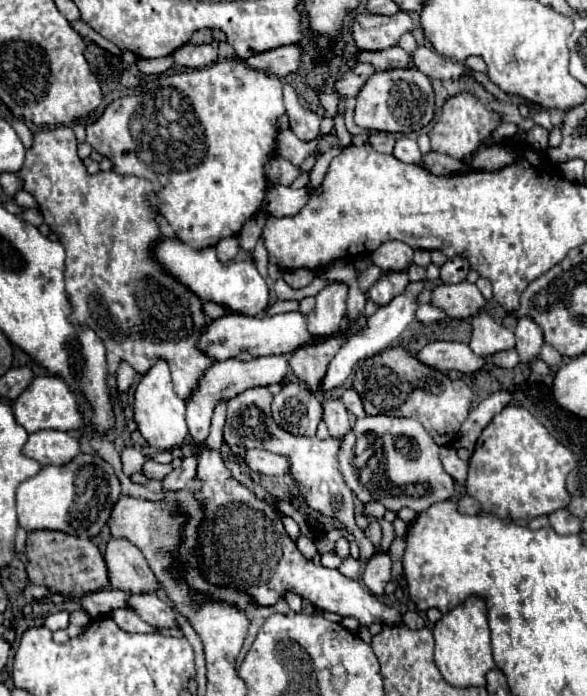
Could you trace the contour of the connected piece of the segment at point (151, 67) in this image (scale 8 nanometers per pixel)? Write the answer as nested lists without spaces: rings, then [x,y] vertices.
[[[168,55],[168,57],[158,57],[158,59],[138,59],[136,65],[146,75],[160,75],[160,73],[166,73],[174,65],[174,57]]]

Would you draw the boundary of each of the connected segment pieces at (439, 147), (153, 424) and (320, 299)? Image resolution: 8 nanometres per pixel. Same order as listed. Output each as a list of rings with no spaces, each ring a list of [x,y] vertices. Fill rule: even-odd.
[[[460,93],[444,103],[438,123],[428,133],[428,137],[432,141],[432,151],[446,153],[456,159],[464,159],[490,137],[490,133],[498,127],[498,121],[500,121],[500,117],[496,113],[488,111],[474,95]]]
[[[156,361],[154,367],[142,377],[142,381],[134,391],[132,409],[134,409],[134,421],[138,425],[138,431],[148,441],[150,447],[170,451],[172,447],[180,447],[188,437],[188,427],[184,419],[186,403],[174,393],[174,385],[166,361]]]
[[[330,283],[316,295],[316,307],[308,315],[308,329],[314,335],[328,337],[332,335],[346,311],[348,285],[346,283]]]

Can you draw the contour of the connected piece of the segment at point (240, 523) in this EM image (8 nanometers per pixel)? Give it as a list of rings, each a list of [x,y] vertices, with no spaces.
[[[218,401],[210,433],[204,443],[204,451],[198,461],[198,477],[204,481],[196,497],[204,503],[206,519],[200,529],[202,543],[202,571],[206,579],[218,587],[234,587],[246,591],[258,601],[258,605],[274,605],[286,591],[294,591],[308,599],[320,611],[332,611],[342,617],[354,617],[362,625],[400,625],[402,615],[398,609],[382,603],[364,585],[344,577],[338,569],[326,569],[320,563],[306,561],[296,543],[286,535],[280,517],[266,501],[258,501],[244,485],[238,485],[226,469],[220,447],[222,429],[226,419],[226,401]]]

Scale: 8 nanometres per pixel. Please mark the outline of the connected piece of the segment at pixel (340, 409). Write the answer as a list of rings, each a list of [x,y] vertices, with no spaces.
[[[340,399],[324,403],[324,423],[328,425],[330,437],[344,437],[350,431],[348,413]]]

